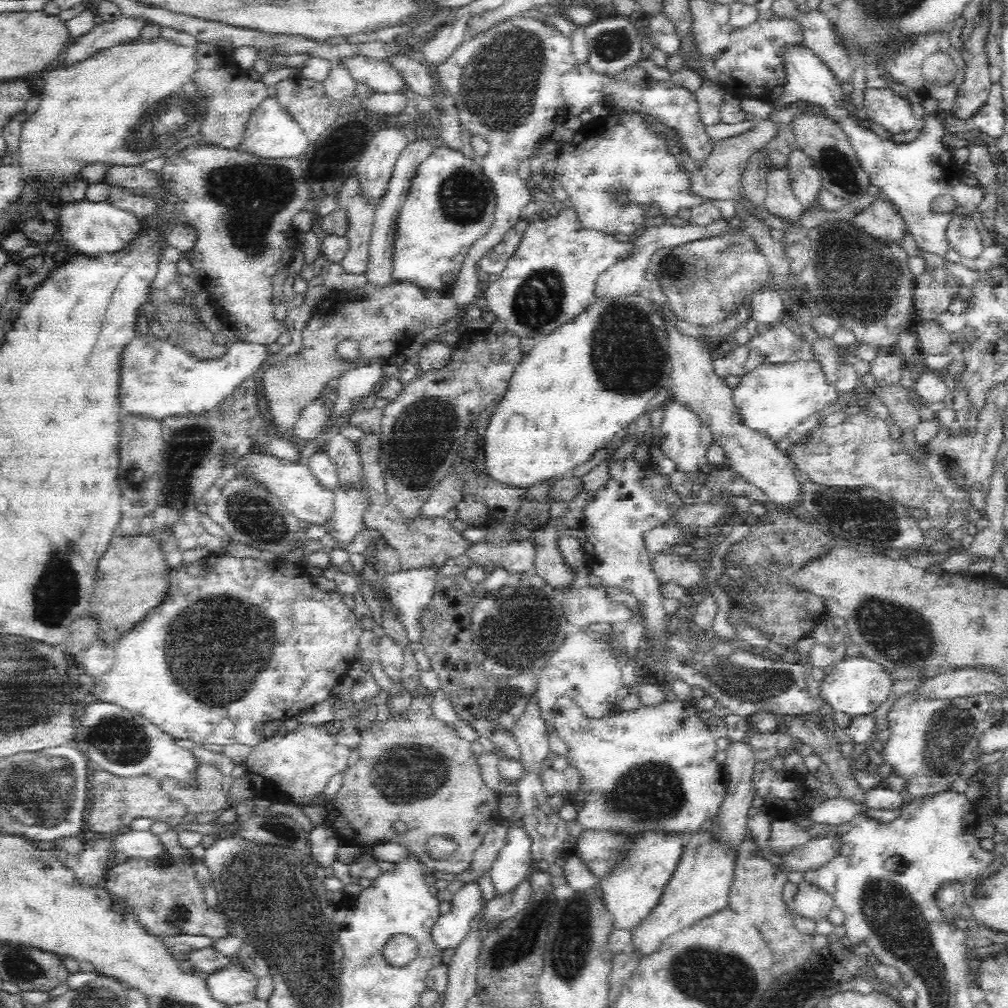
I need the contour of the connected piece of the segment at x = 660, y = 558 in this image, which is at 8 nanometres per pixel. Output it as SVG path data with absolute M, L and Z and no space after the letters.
M673 552L658 553L653 556L651 563L661 585L672 582L687 589L700 580L701 569L698 562L692 562L688 554L682 556Z

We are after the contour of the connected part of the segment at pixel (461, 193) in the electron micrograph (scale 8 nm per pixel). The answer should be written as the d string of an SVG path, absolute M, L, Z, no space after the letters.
M437 143L430 156L418 166L400 216L395 221L393 281L411 283L422 289L444 290L453 286L474 242L492 228L496 208L492 184L483 174L482 161L470 160Z

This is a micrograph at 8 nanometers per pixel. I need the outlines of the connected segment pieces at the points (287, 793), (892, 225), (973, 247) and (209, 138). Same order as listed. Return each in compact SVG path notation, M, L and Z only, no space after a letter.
M298 724L296 730L283 736L275 734L258 745L246 758L244 773L255 791L268 800L290 802L292 804L308 804L323 794L330 778L348 768L351 751L338 744L330 733L328 724Z
M879 197L874 204L852 218L854 228L858 228L866 236L885 244L900 244L900 238L906 234L906 226L902 217L898 217L896 208Z
M954 216L948 224L945 235L950 247L957 254L978 260L983 250L981 237L983 231L973 220L971 216Z
M199 43L194 47L195 67L191 72L191 82L202 96L203 118L201 120L196 146L222 147L236 150L242 142L247 120L258 105L267 97L267 86L262 81L252 80L249 71L242 69L234 60L217 46Z

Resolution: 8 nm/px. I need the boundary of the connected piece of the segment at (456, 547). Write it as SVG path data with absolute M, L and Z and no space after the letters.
M370 502L364 509L362 526L363 537L365 537L364 530L376 530L375 532L378 532L381 536L380 540L390 548L395 549L396 554L399 556L400 570L409 571L418 568L440 569L444 566L444 562L446 562L448 558L462 556L462 554L466 554L469 548L472 547L472 543L464 538L464 534L462 534L462 532L456 532L452 523L445 520L444 517L424 517L422 513L418 512L411 521L408 521L408 519L402 515L402 512L398 511L398 507L392 502L381 505Z

